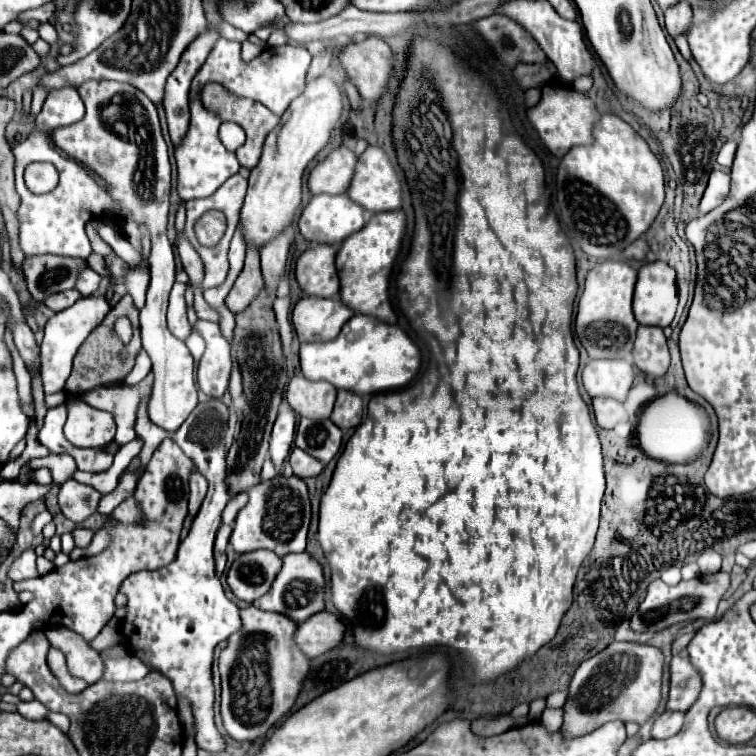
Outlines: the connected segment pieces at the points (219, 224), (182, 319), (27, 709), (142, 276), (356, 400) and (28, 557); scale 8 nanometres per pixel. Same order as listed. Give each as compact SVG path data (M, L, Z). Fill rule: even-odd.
M209 211L205 213L197 225L195 225L195 233L197 233L197 239L199 243L211 247L215 243L219 243L221 235L226 230L226 219L219 213L219 211Z
M175 283L173 285L173 291L171 291L171 297L169 297L169 311L167 311L167 325L169 325L169 331L185 341L191 333L191 325L187 321L187 307L185 307L185 285L183 283Z
M33 699L33 701L27 701L27 703L21 701L17 705L17 713L21 713L25 719L45 719L49 709L43 703L39 703L37 699Z
M143 259L145 269L129 269L125 275L125 285L127 285L127 293L135 299L137 309L141 309L145 305L145 291L149 285L149 265L147 259Z
M339 391L335 409L331 413L333 423L337 423L337 427L341 427L341 431L347 431L361 423L361 415L363 415L361 395L355 395L351 391Z
M27 549L21 557L17 557L9 569L9 577L13 581L25 581L25 579L33 579L39 577L37 567L35 567L35 551Z

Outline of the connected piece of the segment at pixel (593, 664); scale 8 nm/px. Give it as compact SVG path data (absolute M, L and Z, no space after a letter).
M613 641L605 651L583 661L569 685L569 699L565 703L565 735L583 735L601 727L607 721L623 721L643 725L657 711L661 701L663 653L657 647Z

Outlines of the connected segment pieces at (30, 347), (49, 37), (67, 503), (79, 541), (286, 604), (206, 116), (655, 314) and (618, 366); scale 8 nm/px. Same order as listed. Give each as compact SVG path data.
M15 323L15 327L13 327L13 339L15 339L15 345L17 345L17 349L21 353L21 359L25 361L25 367L29 369L31 377L39 375L41 373L39 345L35 343L35 335L29 329L29 325L27 323Z
M43 23L43 25L39 27L39 35L41 35L41 39L47 41L49 45L55 45L55 43L57 43L57 31L55 31L55 27L53 27L51 23Z
M75 479L63 483L61 489L59 489L59 507L61 507L61 513L67 519L75 521L75 523L81 523L89 515L93 515L97 511L99 499L101 499L99 491L95 491L89 485L83 485L83 483L75 481Z
M77 527L77 529L73 531L75 545L77 545L79 549L85 549L85 547L91 543L93 535L95 535L95 531L93 531L93 529L83 529L83 527Z
M307 551L303 553L293 553L283 557L281 571L277 573L277 579L273 581L269 593L253 603L259 609L265 611L277 611L283 613L297 623L303 623L311 615L319 613L325 609L325 577L323 577L323 565Z
M193 91L189 95L189 109L191 109L189 135L185 135L183 143L175 149L178 172L177 191L183 201L213 195L227 181L227 177L239 171L239 161L235 159L235 153L229 153L219 139L221 119L201 105L201 91L199 93Z
M653 261L639 269L635 285L633 313L641 325L667 327L671 325L677 309L675 271L663 263Z
M595 359L583 369L583 387L591 397L623 401L633 385L633 365L625 359Z

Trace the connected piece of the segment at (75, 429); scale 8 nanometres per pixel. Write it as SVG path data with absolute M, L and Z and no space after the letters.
M81 399L69 403L65 437L75 447L103 447L115 439L115 419L109 411L97 411Z

